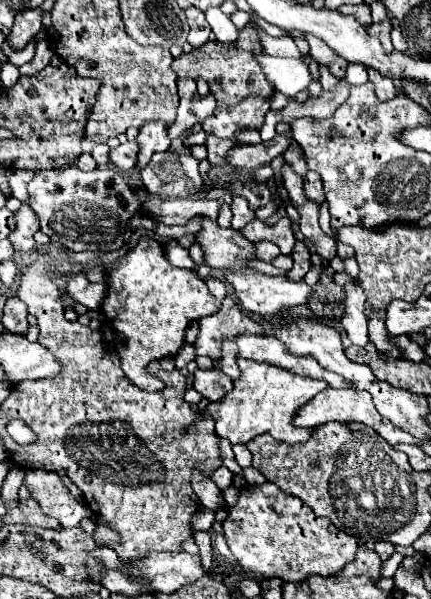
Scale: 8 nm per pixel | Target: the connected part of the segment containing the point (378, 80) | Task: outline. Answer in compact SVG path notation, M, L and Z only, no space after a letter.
M368 69L368 75L370 75L370 81L372 81L374 87L376 87L376 97L378 97L380 101L386 101L386 99L392 99L392 97L394 97L396 87L394 87L394 83L392 83L388 77L380 75L380 73L374 71L374 69Z

